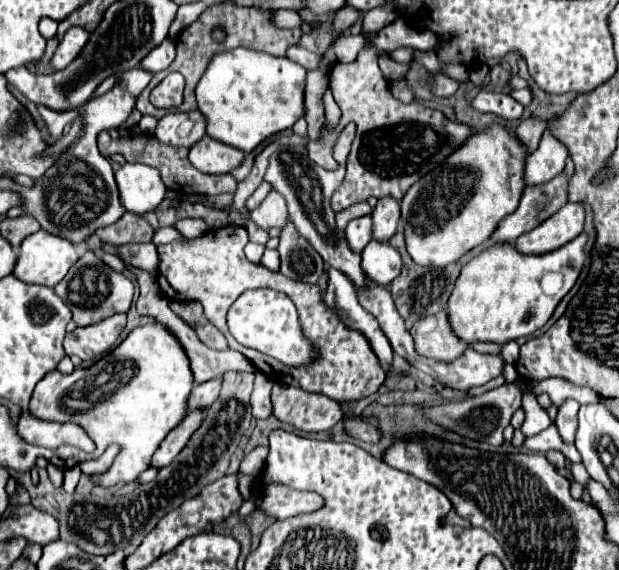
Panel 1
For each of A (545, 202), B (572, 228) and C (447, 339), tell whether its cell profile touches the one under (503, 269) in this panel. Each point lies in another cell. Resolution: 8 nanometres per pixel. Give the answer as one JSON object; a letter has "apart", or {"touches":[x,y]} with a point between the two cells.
{"A":{"touches":[502,242]},"B":{"touches":[548,252]},"C":{"touches":[453,329]}}

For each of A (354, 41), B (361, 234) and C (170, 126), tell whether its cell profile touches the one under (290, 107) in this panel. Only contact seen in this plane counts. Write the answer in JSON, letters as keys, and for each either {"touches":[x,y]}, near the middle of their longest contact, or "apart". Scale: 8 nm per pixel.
{"A":"apart","B":"apart","C":{"touches":[205,118]}}

